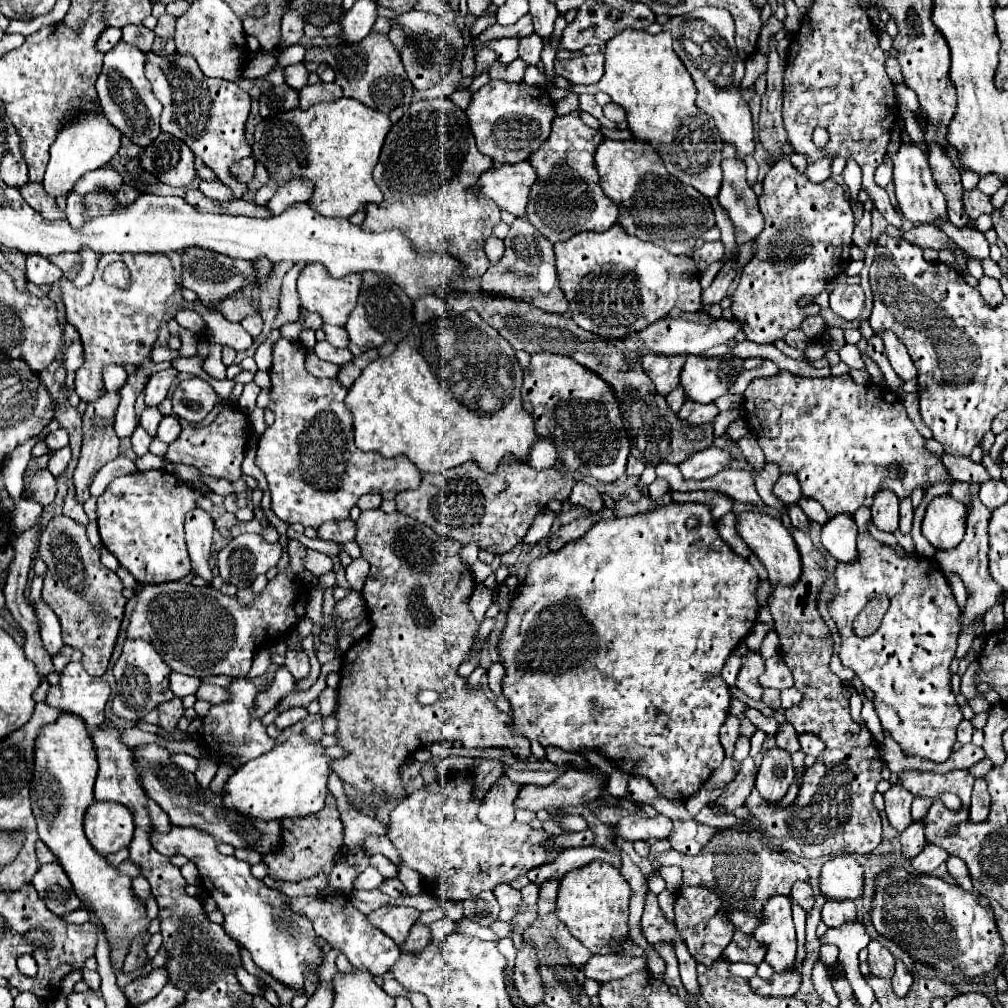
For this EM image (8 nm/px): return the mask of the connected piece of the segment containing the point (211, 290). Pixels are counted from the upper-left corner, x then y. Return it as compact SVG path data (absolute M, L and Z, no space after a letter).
M188 248L188 252L182 252L180 254L180 260L182 260L182 286L184 288L190 288L198 294L198 298L204 302L206 308L212 310L212 300L220 300L220 298L226 298L234 292L238 292L240 288L248 286L254 276L252 276L252 262L248 260L232 260L228 266L224 266L218 258L214 258L214 252L208 252L208 250L202 250L202 248Z

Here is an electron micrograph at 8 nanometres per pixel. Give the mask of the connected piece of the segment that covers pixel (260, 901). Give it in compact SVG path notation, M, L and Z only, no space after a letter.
M172 826L168 834L154 830L152 846L164 856L182 854L194 862L198 866L202 886L210 892L218 910L224 914L224 930L228 936L250 952L260 970L268 972L280 984L296 992L304 992L304 974L318 970L324 956L322 948L316 944L316 932L310 920L304 914L290 910L290 898L286 894L272 890L262 880L254 878L248 862L236 860L234 856L222 856L216 850L216 840L198 828Z

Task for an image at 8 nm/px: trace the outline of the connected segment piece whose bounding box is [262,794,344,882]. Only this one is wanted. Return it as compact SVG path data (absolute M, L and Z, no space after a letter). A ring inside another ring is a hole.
M328 794L328 800L318 814L302 820L282 822L282 828L284 828L284 848L280 848L280 852L268 852L268 856L262 860L268 866L270 878L298 882L316 876L320 868L324 872L332 870L332 866L336 864L334 856L344 848L344 826L340 820L336 798L332 794Z

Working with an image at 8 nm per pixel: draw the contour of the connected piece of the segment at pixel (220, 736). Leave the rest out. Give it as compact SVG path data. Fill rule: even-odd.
M236 678L232 682L232 686L228 686L228 692L232 696L232 702L228 704L214 704L208 712L208 716L202 720L204 722L204 734L202 734L202 742L204 746L212 752L222 752L222 754L232 754L240 760L238 766L242 766L244 762L258 758L262 754L266 754L268 750L272 750L276 746L276 742L266 734L266 728L260 720L252 718L252 708L254 708L254 698L258 694L258 688L252 684L252 680L246 678Z

